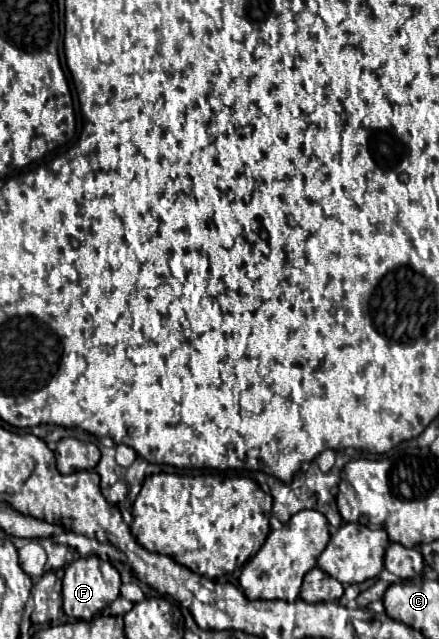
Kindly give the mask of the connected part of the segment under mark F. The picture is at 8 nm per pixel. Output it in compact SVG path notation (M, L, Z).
M97 555L79 557L67 565L63 577L63 611L67 617L89 621L117 597L119 585L103 579Z

